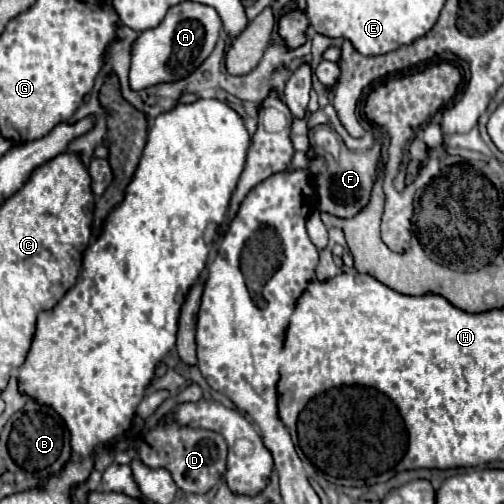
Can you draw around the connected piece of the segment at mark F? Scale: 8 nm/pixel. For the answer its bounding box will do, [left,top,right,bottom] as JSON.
[316,146,380,218]

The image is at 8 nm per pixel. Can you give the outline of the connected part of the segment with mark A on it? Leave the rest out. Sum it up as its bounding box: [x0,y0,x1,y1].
[130,2,222,90]

